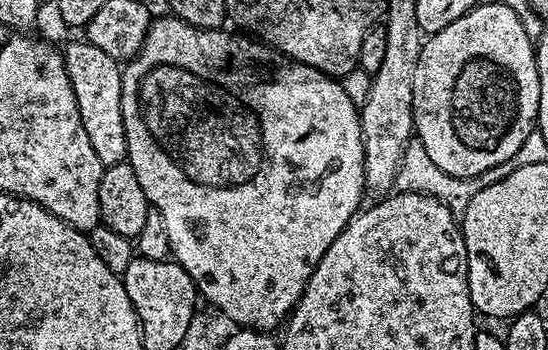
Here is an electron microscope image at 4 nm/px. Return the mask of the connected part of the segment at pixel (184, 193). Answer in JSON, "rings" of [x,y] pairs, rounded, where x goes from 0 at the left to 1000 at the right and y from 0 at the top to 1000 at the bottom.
{"rings":[[[314,46],[294,51],[288,63],[285,54],[274,71],[261,137],[245,166],[226,180],[221,203],[221,237],[224,240],[221,294],[224,297],[224,366],[228,369],[228,397],[232,400],[232,460],[239,469],[239,480],[246,480],[246,503],[254,503],[254,529],[259,531],[274,591],[288,600],[297,617],[297,640],[305,640],[305,686],[308,689],[308,720],[314,746],[327,751],[341,777],[341,789],[349,789],[349,800],[359,817],[361,843],[372,860],[376,851],[389,871],[383,877],[391,889],[420,906],[434,934],[474,943],[478,949],[498,949],[504,946],[504,931],[509,929],[507,934],[511,934],[526,911],[527,900],[535,894],[535,883],[542,877],[542,863],[553,846],[566,789],[575,777],[582,743],[589,743],[597,709],[604,709],[604,697],[630,660],[637,631],[661,597],[659,563],[668,563],[670,546],[666,537],[666,437],[662,434],[662,389],[659,386],[659,329],[653,303],[642,291],[641,277],[633,274],[624,237],[613,220],[597,214],[588,200],[555,189],[553,180],[538,177],[533,166],[522,166],[518,154],[493,137],[489,129],[478,126],[474,117],[464,114],[460,106],[442,103],[438,94],[432,94],[434,100],[416,97],[414,89],[416,83],[411,80],[400,86],[356,80],[349,69],[341,69],[334,57]]]}

